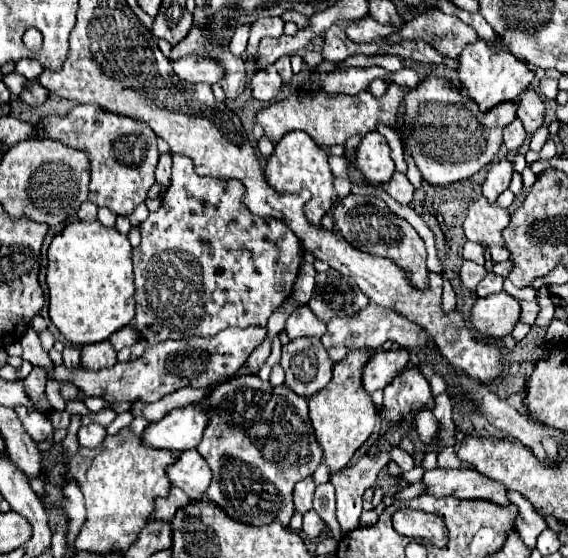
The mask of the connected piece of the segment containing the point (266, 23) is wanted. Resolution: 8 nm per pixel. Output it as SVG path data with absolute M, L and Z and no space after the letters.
M259 18L253 22L246 52L257 57L259 41L267 35L275 36L275 38L281 36L284 33L284 24L285 22L281 18Z

